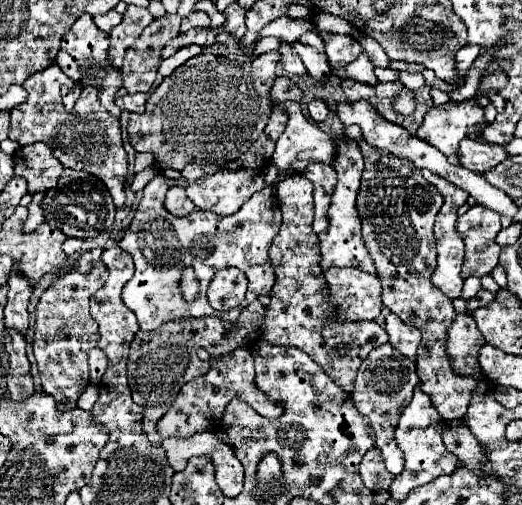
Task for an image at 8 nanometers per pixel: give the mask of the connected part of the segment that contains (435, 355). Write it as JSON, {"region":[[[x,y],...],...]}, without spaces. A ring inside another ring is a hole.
{"region":[[[347,126],[345,138],[357,142],[365,158],[357,210],[363,224],[363,240],[367,252],[383,284],[383,304],[401,320],[407,320],[411,326],[423,332],[421,348],[417,352],[417,372],[423,382],[423,392],[429,394],[441,418],[463,418],[479,380],[453,372],[445,342],[447,330],[455,320],[455,312],[451,300],[431,282],[431,274],[437,264],[433,222],[443,204],[443,198],[437,188],[433,188],[423,178],[421,170],[415,164],[409,164],[407,160],[365,144],[357,126]]]}

